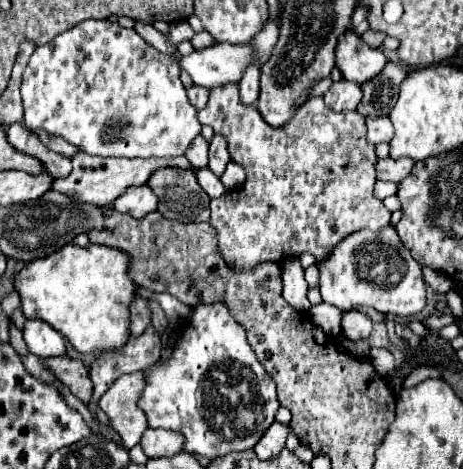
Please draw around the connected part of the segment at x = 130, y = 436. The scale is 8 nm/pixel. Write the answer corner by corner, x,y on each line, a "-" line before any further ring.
132,373
118,377
112,387
102,395
100,409
110,419
112,429
116,429
126,445
126,449
140,443
140,437
144,433
146,417
136,407
136,401
144,389
144,373

